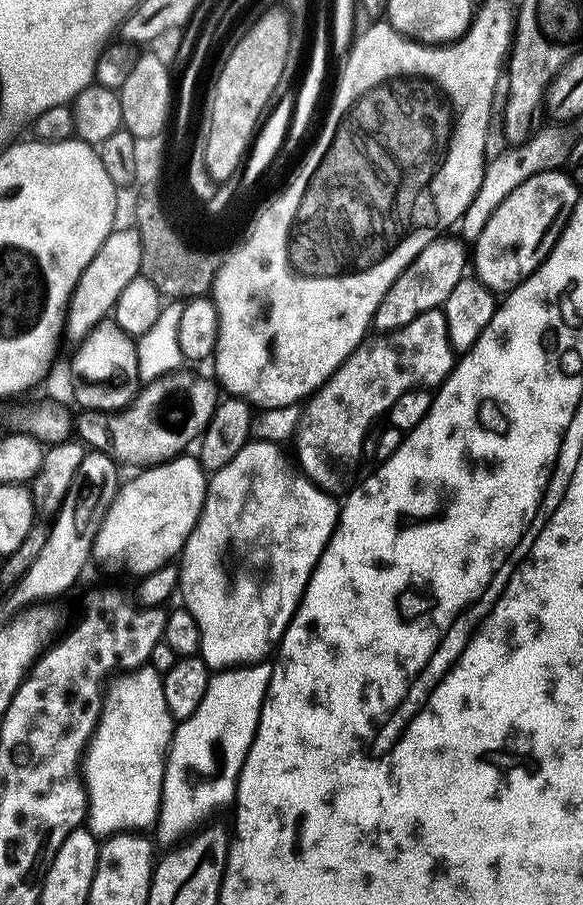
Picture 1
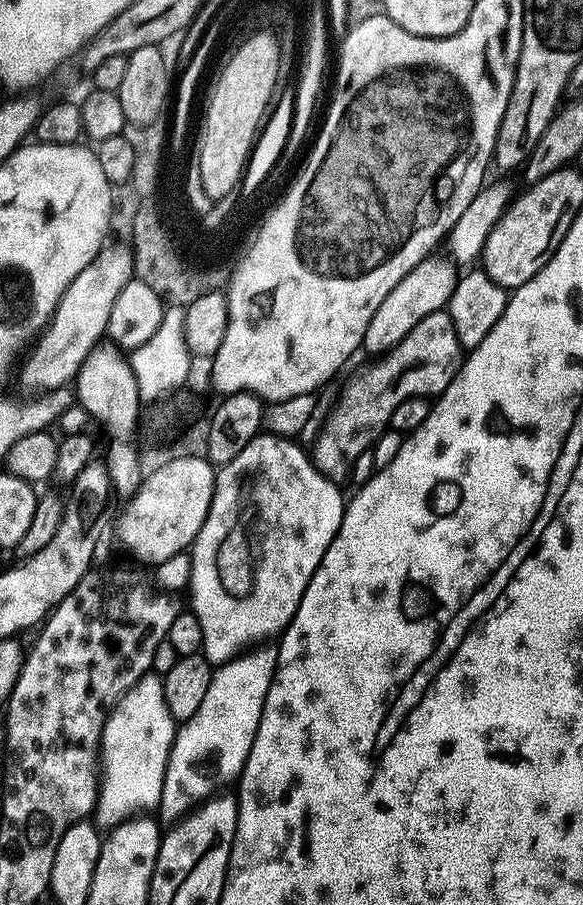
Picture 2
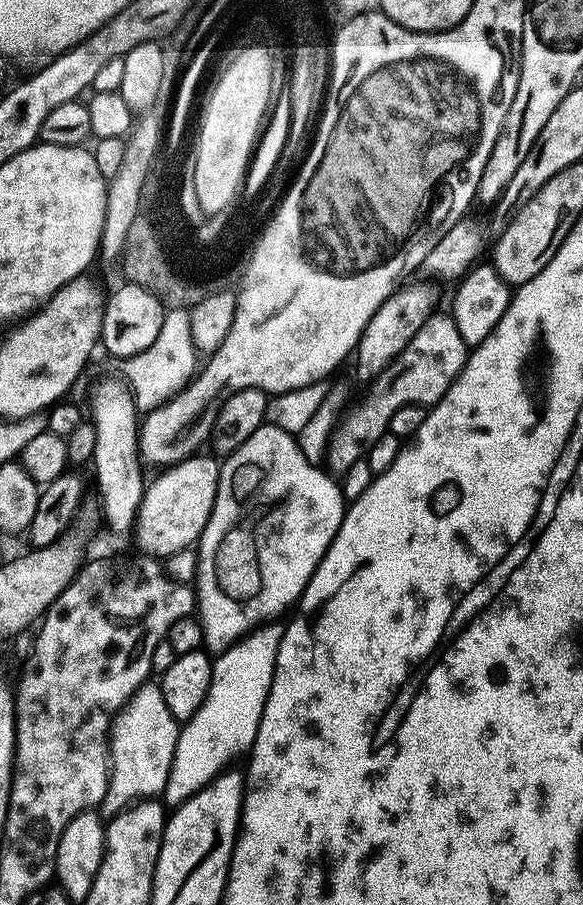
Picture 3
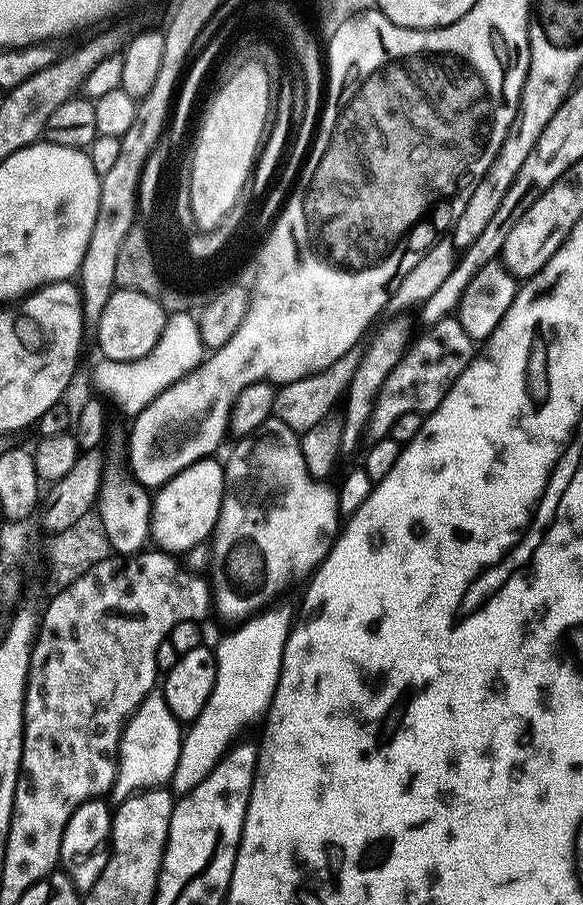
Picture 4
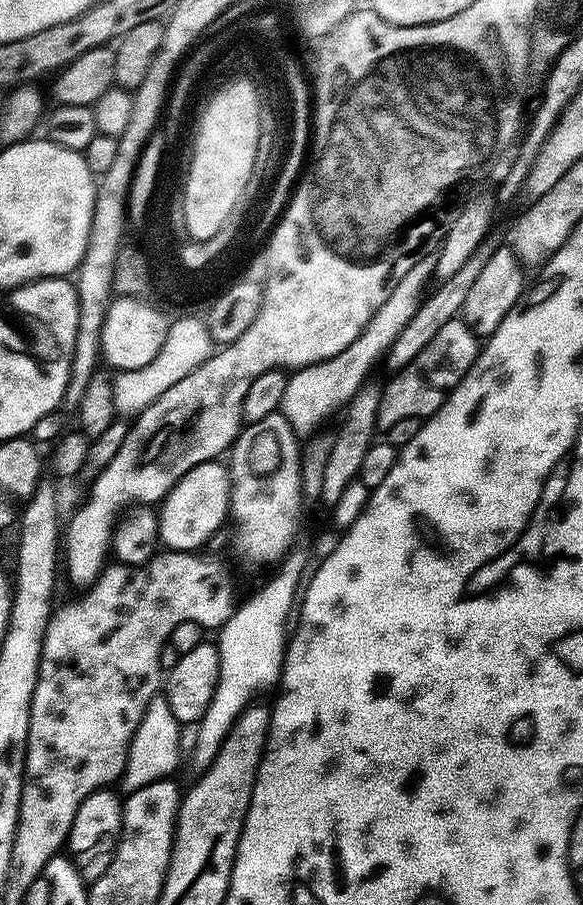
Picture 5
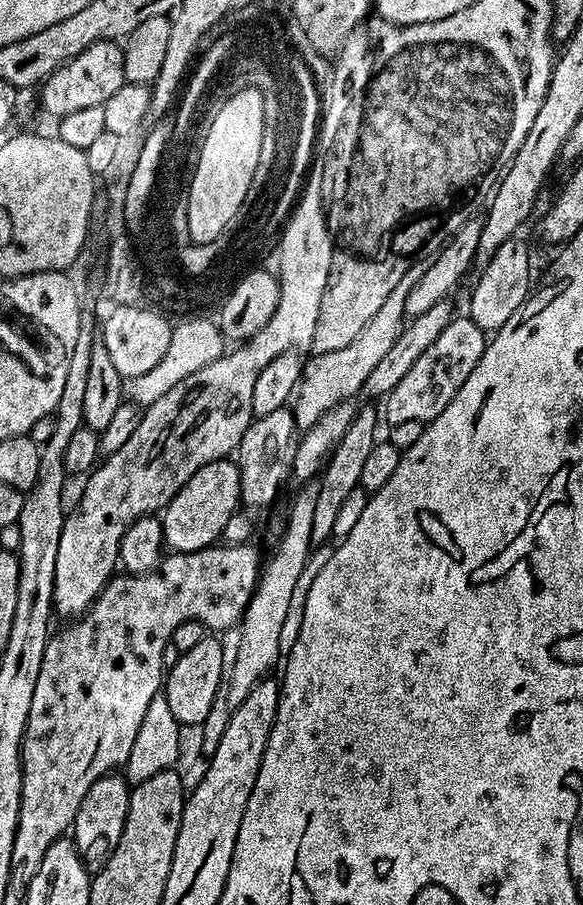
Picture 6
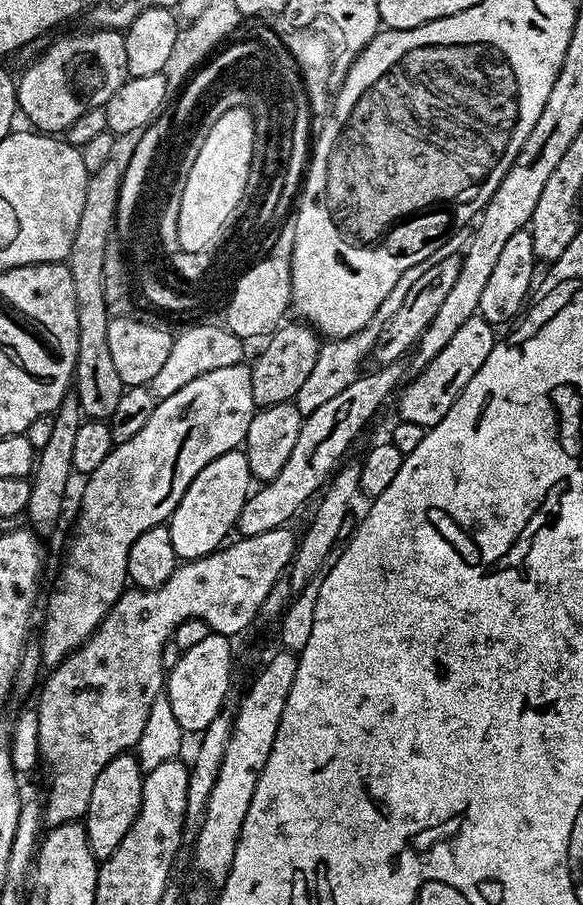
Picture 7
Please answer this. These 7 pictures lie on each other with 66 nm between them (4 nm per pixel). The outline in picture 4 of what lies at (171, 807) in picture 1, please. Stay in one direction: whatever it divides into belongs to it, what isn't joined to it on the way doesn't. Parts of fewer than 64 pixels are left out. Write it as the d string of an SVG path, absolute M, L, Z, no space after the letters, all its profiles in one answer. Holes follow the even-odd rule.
M273 607L261 611L243 621L233 636L228 636L220 645L215 645L216 681L214 690L210 690L210 698L206 706L202 706L202 714L187 725L180 741L180 757L170 781L173 793L183 794L194 790L198 782L202 782L214 770L229 748L237 743L240 731L247 724L252 724L267 713L272 702L272 695L280 677L284 643L294 627L294 616L282 609Z

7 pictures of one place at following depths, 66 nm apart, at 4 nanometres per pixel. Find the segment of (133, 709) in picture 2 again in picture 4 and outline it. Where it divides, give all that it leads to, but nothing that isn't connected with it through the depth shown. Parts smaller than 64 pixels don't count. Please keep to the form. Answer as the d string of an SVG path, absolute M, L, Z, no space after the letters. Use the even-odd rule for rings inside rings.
M163 691L149 692L136 711L128 717L120 733L118 771L110 793L111 799L119 802L138 792L167 785L178 766L181 739L181 721L176 720L170 706L166 706Z

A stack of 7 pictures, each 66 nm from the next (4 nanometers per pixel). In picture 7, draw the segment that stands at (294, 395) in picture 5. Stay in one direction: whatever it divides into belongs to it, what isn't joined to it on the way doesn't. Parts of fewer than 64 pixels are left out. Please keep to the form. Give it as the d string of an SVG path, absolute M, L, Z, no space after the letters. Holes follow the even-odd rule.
M424 260L418 262L418 266L406 270L402 274L402 278L398 278L398 283L394 285L394 290L390 290L390 294L386 294L386 302L382 302L382 306L378 306L374 318L370 318L370 322L366 327L349 336L332 338L321 343L318 362L314 362L314 367L310 370L309 377L306 378L306 382L302 382L302 390L298 390L294 401L301 417L305 418L312 411L317 410L318 406L324 405L330 398L337 397L342 390L346 389L346 386L350 386L361 375L360 363L364 359L367 361L371 357L372 347L376 345L378 334L390 322L390 318L394 318L394 314L398 314L398 306L402 306L410 286L414 286L415 280L418 279L416 272L420 272L420 268L424 268Z

